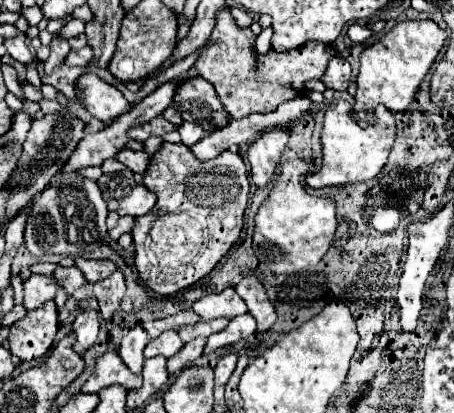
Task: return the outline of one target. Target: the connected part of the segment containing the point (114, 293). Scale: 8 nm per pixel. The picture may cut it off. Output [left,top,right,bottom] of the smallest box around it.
[74,270,126,318]

